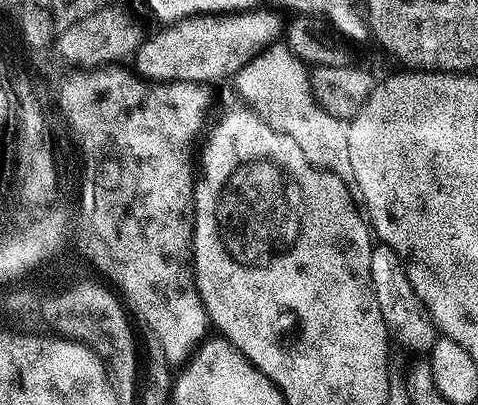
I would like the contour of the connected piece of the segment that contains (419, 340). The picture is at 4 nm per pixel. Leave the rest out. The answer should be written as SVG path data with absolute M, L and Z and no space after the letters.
M377 244L373 248L370 279L372 290L378 299L378 311L382 311L382 319L388 328L389 338L412 353L420 353L416 355L427 354L438 336L437 327L424 310L418 295L414 295L414 287L410 287L410 279L406 275L402 259L398 259L398 255L390 246Z

